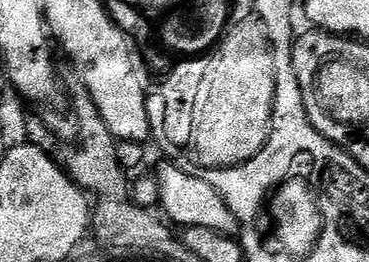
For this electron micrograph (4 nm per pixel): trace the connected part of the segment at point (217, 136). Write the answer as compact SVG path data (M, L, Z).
M253 19L233 25L210 52L209 69L203 73L199 95L195 97L196 132L191 142L206 164L228 164L259 155L272 125L277 63L269 36Z

